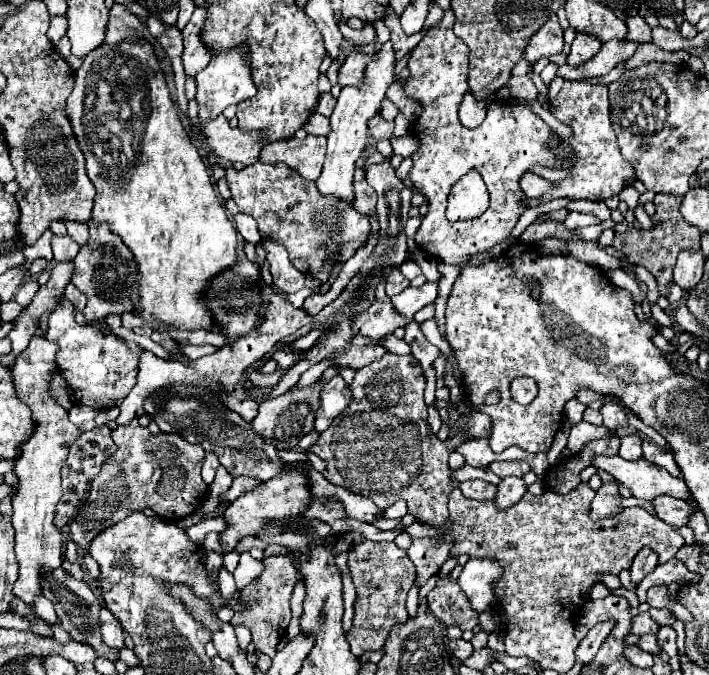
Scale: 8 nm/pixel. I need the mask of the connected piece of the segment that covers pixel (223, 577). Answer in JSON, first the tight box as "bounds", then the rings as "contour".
{"bounds":[218,568,238,600],"contour":[[[222,568],[218,578],[220,578],[220,594],[224,596],[224,600],[230,600],[230,596],[238,590],[238,588],[236,588],[236,584],[234,584],[232,574],[230,574],[230,572],[226,572],[226,570]]]}

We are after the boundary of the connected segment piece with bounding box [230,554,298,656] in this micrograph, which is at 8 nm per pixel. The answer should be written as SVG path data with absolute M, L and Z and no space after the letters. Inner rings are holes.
M286 554L278 556L266 556L260 560L264 570L260 576L256 576L246 588L240 590L240 600L244 600L244 610L236 612L232 618L232 626L246 626L252 634L252 642L256 650L266 652L268 656L276 654L276 646L286 634L286 628L292 620L292 610L290 610L290 598L296 586L296 568L292 560Z

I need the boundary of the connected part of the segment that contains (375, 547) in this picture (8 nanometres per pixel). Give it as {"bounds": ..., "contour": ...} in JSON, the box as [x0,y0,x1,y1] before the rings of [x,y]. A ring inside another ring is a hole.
{"bounds":[348,540,416,656],"contour":[[[364,540],[350,548],[348,567],[356,587],[356,604],[354,604],[354,624],[348,632],[348,642],[356,656],[362,656],[368,650],[380,650],[388,638],[390,628],[404,624],[408,612],[404,608],[406,594],[414,584],[416,570],[410,562],[406,550],[398,548],[394,542],[372,542]]]}

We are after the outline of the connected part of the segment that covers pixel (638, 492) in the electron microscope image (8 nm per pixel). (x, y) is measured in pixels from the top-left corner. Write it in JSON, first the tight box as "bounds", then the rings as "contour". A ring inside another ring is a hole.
{"bounds":[592,456,690,500],"contour":[[[594,456],[592,466],[610,472],[618,482],[632,490],[634,498],[652,500],[660,494],[670,494],[676,498],[686,500],[690,496],[682,478],[674,478],[668,470],[640,460],[624,460],[622,456]]]}

